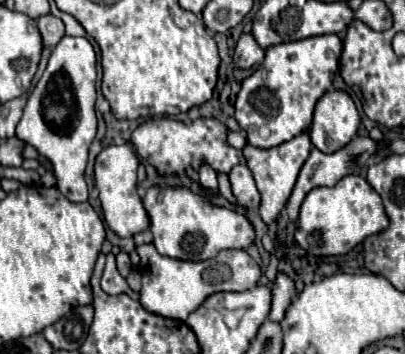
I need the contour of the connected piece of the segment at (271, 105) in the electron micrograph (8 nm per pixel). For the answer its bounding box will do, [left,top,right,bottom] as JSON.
[236,34,342,148]

